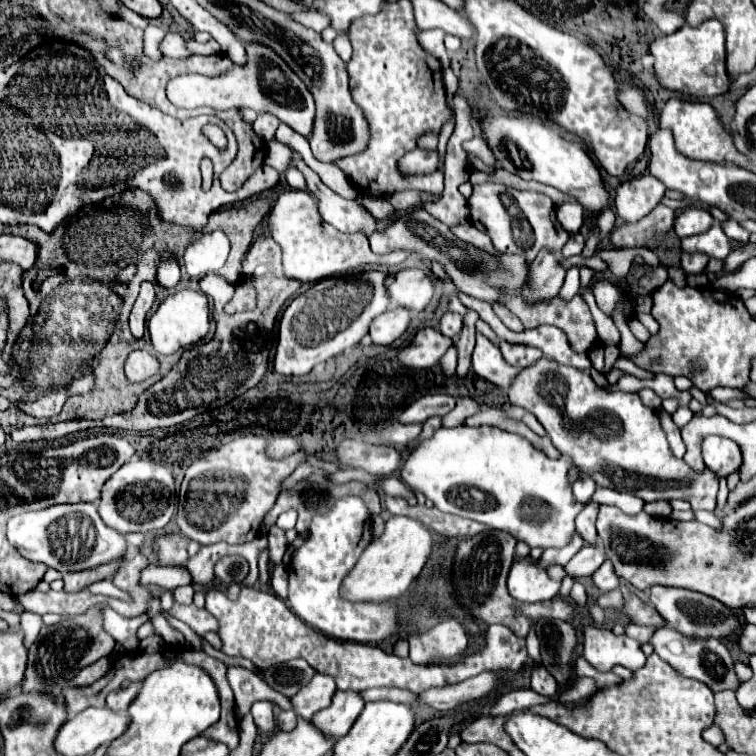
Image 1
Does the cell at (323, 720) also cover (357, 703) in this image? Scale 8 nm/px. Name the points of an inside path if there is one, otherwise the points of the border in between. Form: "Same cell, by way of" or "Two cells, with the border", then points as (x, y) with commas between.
Same cell, by way of (330, 727)

